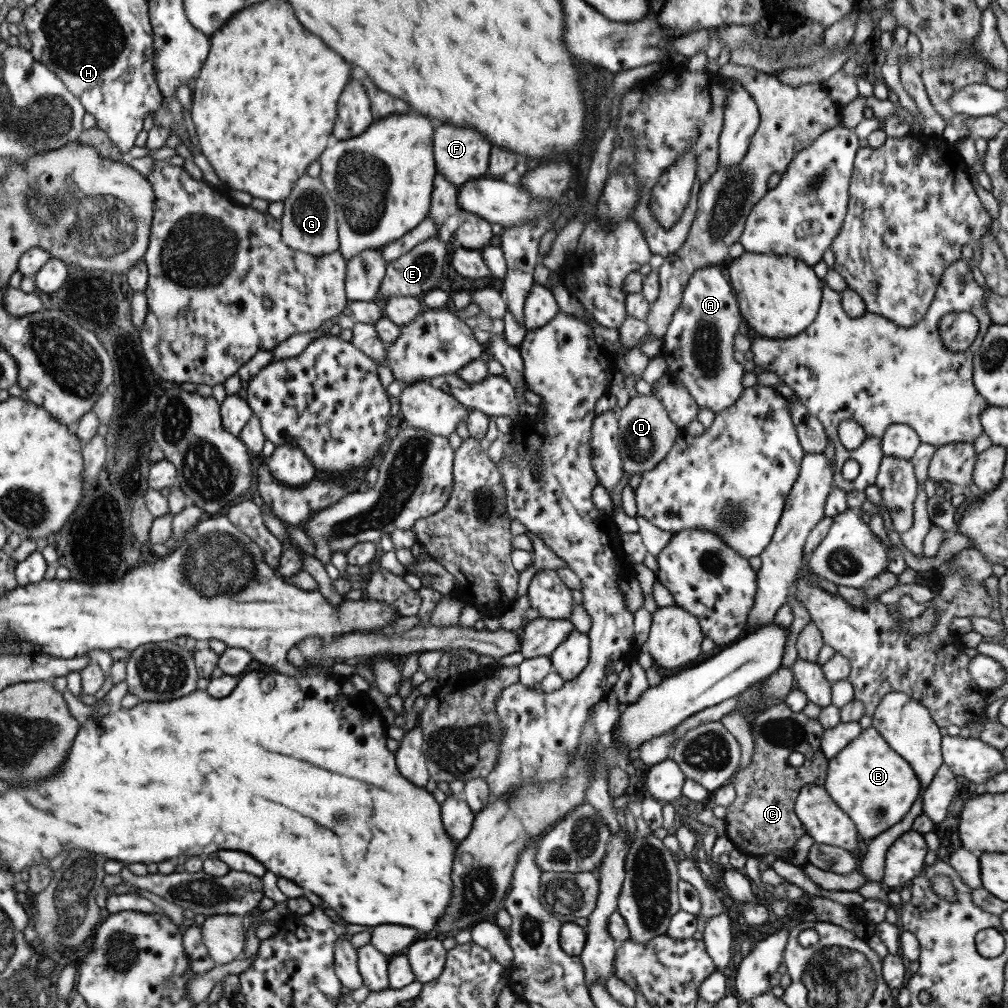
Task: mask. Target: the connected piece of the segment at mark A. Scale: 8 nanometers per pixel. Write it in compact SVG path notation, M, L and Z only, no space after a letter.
M707 266L689 277L680 304L672 312L662 336L660 356L666 362L665 374L671 382L685 387L698 407L707 408L713 414L729 408L744 389L741 377L745 371L732 345L739 322L741 316L730 283L717 266Z

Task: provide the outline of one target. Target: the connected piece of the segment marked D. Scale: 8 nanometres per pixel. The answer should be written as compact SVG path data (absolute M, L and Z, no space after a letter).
M637 394L619 410L618 449L622 469L625 472L642 473L653 468L669 452L680 431L665 413L665 409L653 394Z

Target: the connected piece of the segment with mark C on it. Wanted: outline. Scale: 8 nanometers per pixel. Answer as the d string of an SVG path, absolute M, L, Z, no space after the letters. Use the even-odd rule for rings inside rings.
M783 701L764 708L755 714L753 723L749 724L752 736L752 752L750 762L744 769L737 770L729 779L728 787L735 792L735 798L729 807L725 808L724 832L732 846L747 856L772 854L777 859L789 860L795 842L799 840L802 833L805 833L804 825L796 817L793 807L795 797L799 790L806 784L822 785L827 771L828 761L820 752L820 738L824 729L817 722L817 719L805 716L801 711L793 712ZM792 752L799 752L805 761L799 768L788 765L788 756ZM755 760L763 760L768 766L753 766Z

